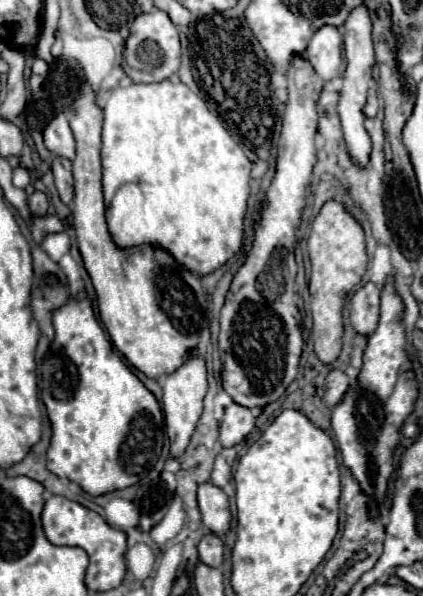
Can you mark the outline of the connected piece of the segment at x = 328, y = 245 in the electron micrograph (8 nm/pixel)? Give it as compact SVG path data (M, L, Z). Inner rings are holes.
M327 201L311 225L311 235L307 241L311 257L311 315L313 315L313 343L315 353L323 365L331 365L341 353L341 335L343 335L343 301L345 295L361 281L367 269L365 237L361 225L349 215L337 201ZM341 333L341 335L339 335Z

